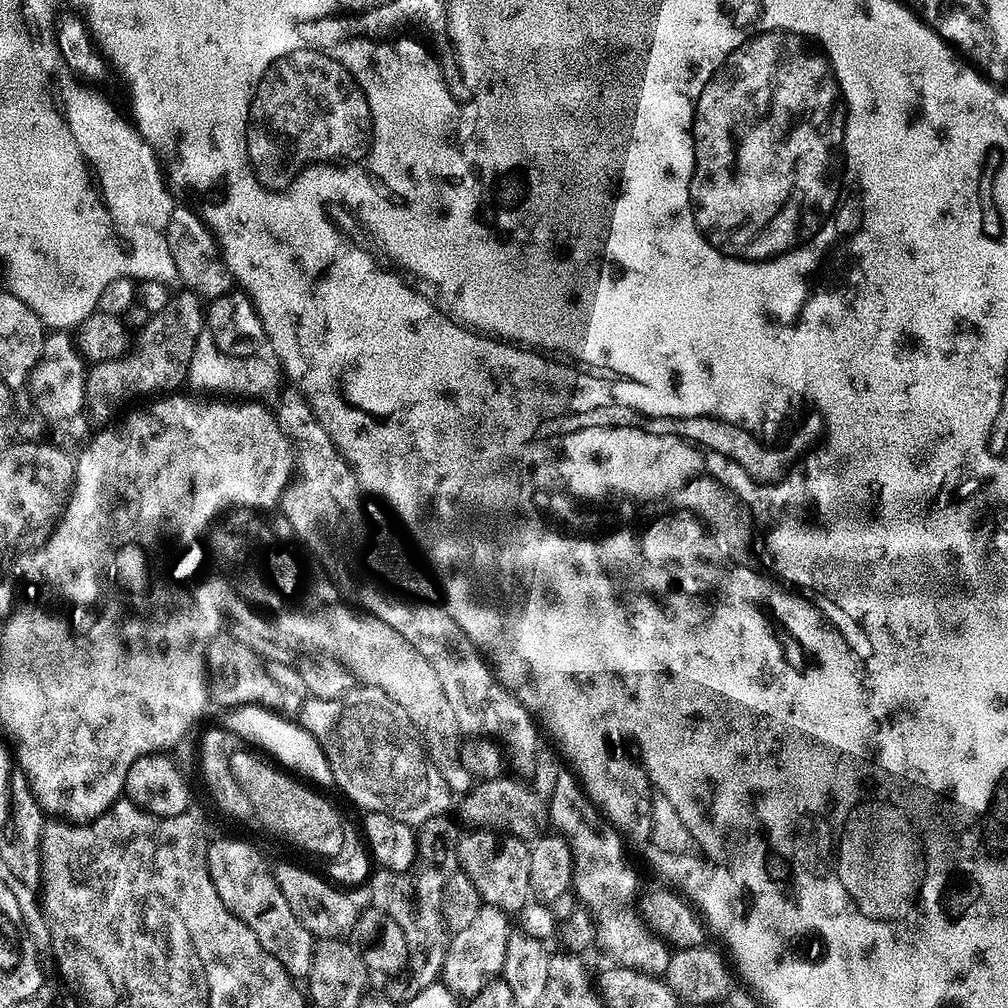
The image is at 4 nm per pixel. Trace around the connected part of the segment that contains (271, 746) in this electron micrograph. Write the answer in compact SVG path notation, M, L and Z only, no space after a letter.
M243 704L232 709L223 709L218 720L219 727L232 731L241 741L254 744L269 757L272 757L283 769L302 777L305 781L323 788L333 785L333 772L317 740L301 725L280 716L275 709L264 708L258 704Z

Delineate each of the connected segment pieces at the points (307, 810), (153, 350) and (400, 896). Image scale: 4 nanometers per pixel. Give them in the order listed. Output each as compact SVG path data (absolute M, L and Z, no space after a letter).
M248 751L250 752L235 752L230 758L229 770L234 778L238 778L238 786L252 803L254 816L257 816L270 831L285 836L290 843L297 844L308 852L317 852L318 855L324 856L323 858L331 858L338 854L342 846L344 820L336 813L335 806L326 797L319 796L319 791L293 778L263 755Z
M187 290L181 291L181 296L177 295L174 300L175 307L180 309L175 312L175 307L169 306L165 312L157 312L149 315L144 328L139 329L134 336L134 345L131 347L128 355L121 356L119 360L101 360L93 363L88 368L88 395L86 397L87 415L92 415L97 420L97 425L104 426L113 419L116 408L123 406L127 400L132 400L135 396L148 396L151 392L160 392L156 394L168 394L181 383L182 385L188 378L188 363L196 340L196 333L202 328L202 320L196 315L201 315L196 293Z
M437 818L435 820L428 820L425 824L419 825L418 831L416 833L416 855L418 857L418 863L411 870L407 872L392 872L389 868L380 868L379 870L373 871L370 876L370 881L368 887L370 886L372 890L372 900L370 900L371 907L377 908L382 914L386 914L390 918L394 918L394 922L398 922L398 926L402 926L402 934L406 934L406 946L408 947L408 962L406 965L406 976L412 979L413 989L419 990L430 986L431 984L437 983L441 979L444 970L444 959L446 958L446 950L448 949L448 942L450 939L449 933L446 931L444 933L444 928L446 929L445 921L442 919L441 909L438 907L438 900L436 904L436 891L440 888L439 876L443 874L444 867L448 864L448 848L444 845L444 835L448 832L447 819Z

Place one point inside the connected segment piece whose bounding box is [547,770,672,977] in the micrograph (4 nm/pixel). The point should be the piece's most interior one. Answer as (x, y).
(604, 878)

